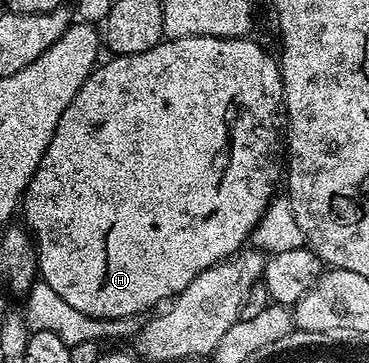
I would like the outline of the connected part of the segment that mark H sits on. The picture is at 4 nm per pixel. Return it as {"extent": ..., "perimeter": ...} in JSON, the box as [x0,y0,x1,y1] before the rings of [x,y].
{"extent":[22,37,284,321],"perimeter":[[[173,37],[161,41],[159,45],[150,47],[150,51],[142,51],[138,55],[113,56],[108,59],[112,61],[106,62],[104,66],[101,64],[99,67],[93,68],[92,73],[82,83],[78,95],[74,95],[70,107],[66,107],[66,111],[62,111],[62,119],[58,119],[58,127],[54,131],[54,139],[50,139],[50,147],[46,147],[46,155],[42,155],[42,163],[38,163],[38,171],[34,171],[34,175],[28,184],[28,190],[23,195],[22,213],[24,209],[25,221],[23,221],[23,224],[28,232],[32,234],[32,239],[36,246],[36,263],[39,276],[47,285],[54,287],[54,291],[58,291],[58,295],[62,295],[62,299],[66,299],[66,303],[70,303],[70,307],[74,307],[77,311],[82,311],[82,315],[113,321],[119,317],[139,317],[147,314],[147,309],[154,308],[159,301],[165,300],[164,302],[167,302],[169,299],[176,297],[177,294],[183,292],[196,276],[201,275],[208,268],[214,267],[220,261],[227,260],[233,254],[237,254],[245,248],[246,242],[256,230],[256,224],[264,217],[264,212],[268,210],[268,205],[277,192],[276,180],[279,177],[281,180],[282,177],[282,165],[281,162],[280,165],[276,162],[276,156],[279,153],[281,156],[282,153],[281,129],[282,110],[284,108],[284,84],[280,78],[280,67],[277,58],[273,54],[271,57],[270,54],[264,53],[263,47],[252,40],[248,37]]]}

